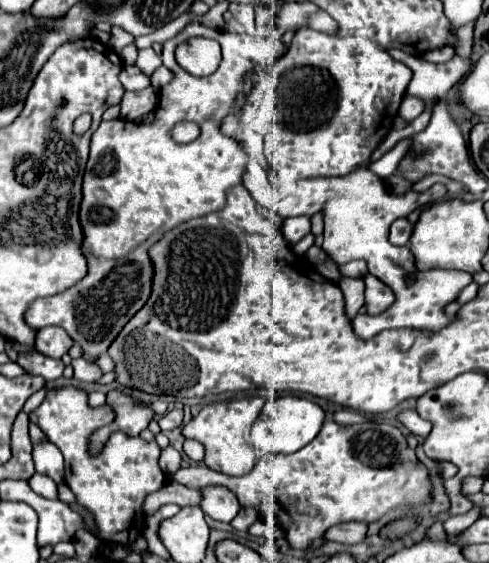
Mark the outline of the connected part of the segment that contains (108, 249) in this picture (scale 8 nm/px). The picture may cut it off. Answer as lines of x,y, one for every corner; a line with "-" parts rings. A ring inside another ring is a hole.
189,22
175,38
163,44
161,58
173,72
173,80
159,92
157,120
149,126
119,120
101,122
91,136
91,152
81,186
81,248
85,254
119,260
125,262
125,266
111,266
109,282
113,284
109,286
107,280
83,278
55,296
33,300
25,312
25,322
33,330
61,326
73,338
73,342
81,346
83,358
91,364
97,362
99,354
107,352
121,328
149,298
153,276
149,248
173,226
209,212
217,212
221,206
225,206
225,190
241,182
247,156
233,138
219,132
219,122
231,112
237,94
245,92
245,86
251,88
243,76
249,70
265,68
281,54
283,44
279,40
271,42
247,34
217,32
199,22
-
189,36
211,36
221,44
223,58
219,70
207,78
189,74
175,60
175,48
-
179,122
199,124
201,136
189,144
175,142
171,138
171,128

